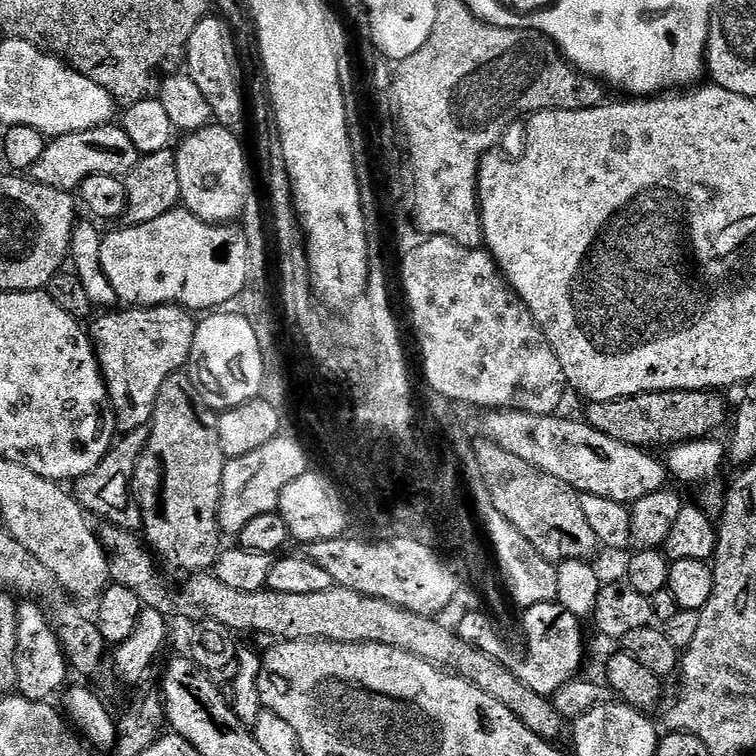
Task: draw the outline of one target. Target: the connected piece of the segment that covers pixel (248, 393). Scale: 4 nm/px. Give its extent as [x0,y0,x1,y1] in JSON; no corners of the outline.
[191,310,266,410]

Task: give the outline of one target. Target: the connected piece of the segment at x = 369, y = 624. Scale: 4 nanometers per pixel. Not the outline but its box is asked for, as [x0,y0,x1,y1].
[98,523,566,742]

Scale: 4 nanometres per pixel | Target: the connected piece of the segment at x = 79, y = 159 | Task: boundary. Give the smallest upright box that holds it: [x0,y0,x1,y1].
[30,123,141,193]

